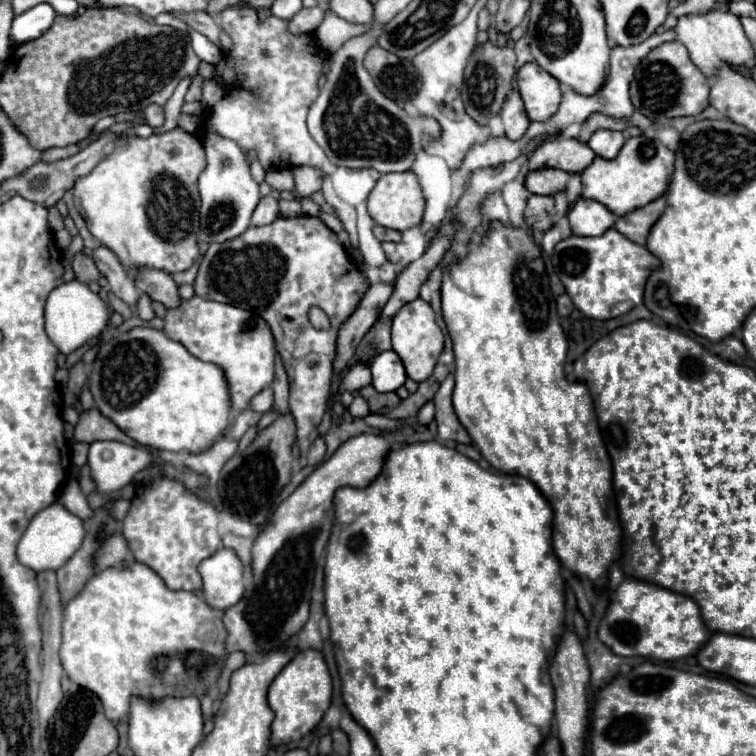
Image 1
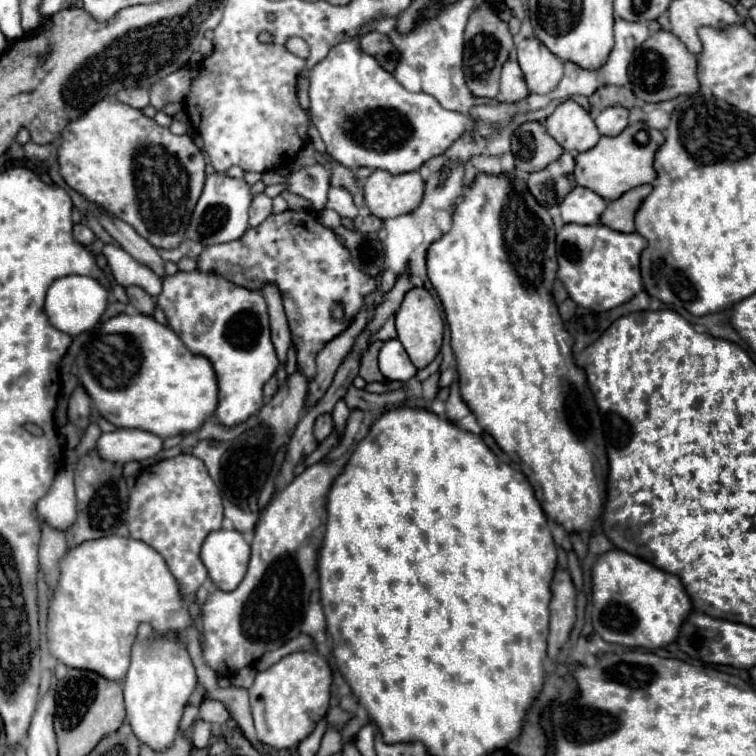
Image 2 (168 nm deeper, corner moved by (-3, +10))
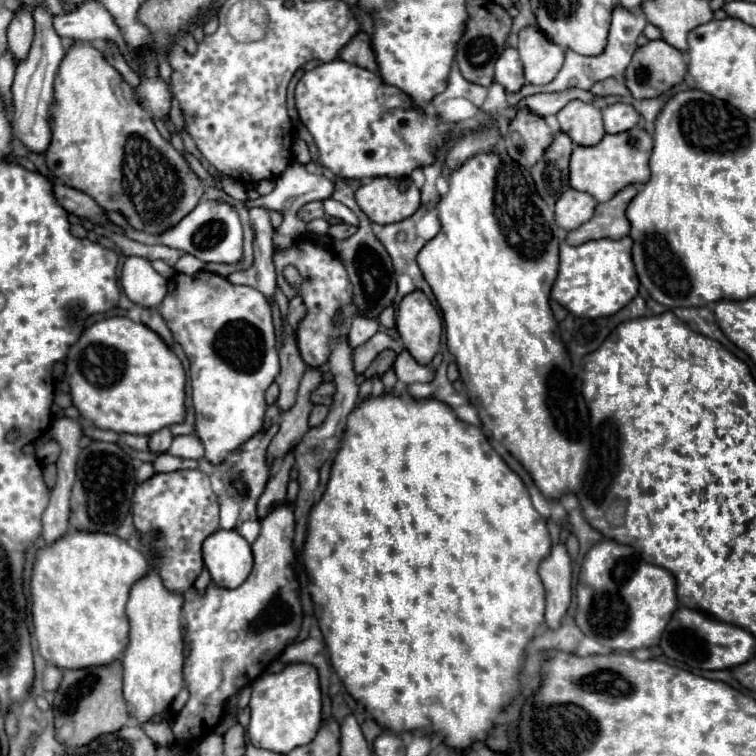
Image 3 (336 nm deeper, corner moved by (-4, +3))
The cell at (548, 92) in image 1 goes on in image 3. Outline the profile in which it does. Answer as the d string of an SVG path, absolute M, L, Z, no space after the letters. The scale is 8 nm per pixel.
M538 27L520 31L518 53L524 63L524 77L530 85L548 85L564 63L564 49L556 47Z

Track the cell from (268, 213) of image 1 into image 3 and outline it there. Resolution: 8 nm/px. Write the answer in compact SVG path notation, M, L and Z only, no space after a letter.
M250 209L250 227L254 229L254 265L246 271L238 271L230 281L258 289L272 303L276 295L276 273L272 263L274 227L270 223L268 209Z

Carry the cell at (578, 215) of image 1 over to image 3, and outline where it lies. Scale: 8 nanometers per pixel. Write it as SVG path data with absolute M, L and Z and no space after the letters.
M568 189L556 201L556 223L566 231L574 231L592 219L596 205L598 203L592 195L576 189Z

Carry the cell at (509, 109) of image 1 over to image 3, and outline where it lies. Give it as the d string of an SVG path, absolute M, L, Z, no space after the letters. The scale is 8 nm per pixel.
M504 49L504 53L496 61L496 83L500 83L508 93L518 93L524 87L524 71L522 61L516 49Z

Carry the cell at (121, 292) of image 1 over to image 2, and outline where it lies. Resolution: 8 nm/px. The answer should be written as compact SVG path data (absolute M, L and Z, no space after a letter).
M131 286L131 288L125 288L127 290L127 296L129 296L129 302L141 312L141 314L153 314L155 310L155 300L143 290L143 288L137 288L137 286Z

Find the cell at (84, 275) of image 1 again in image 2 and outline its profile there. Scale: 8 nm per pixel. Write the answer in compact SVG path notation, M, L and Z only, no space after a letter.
M75 224L75 226L73 226L73 236L75 236L75 240L77 240L79 244L83 244L83 246L91 246L93 240L95 240L95 234L93 234L85 224Z

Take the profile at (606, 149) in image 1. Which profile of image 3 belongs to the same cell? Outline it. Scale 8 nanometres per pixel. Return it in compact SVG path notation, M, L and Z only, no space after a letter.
M614 103L614 105L604 107L602 117L604 117L606 133L622 133L622 131L636 127L638 123L636 109L626 103Z

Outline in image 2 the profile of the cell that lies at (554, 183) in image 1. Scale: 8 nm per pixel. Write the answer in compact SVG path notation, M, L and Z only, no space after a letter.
M525 122L515 128L511 138L515 166L521 172L537 172L557 160L563 152L559 142L543 128L541 122Z

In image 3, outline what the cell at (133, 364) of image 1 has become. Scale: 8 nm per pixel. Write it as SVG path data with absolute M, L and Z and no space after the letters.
M110 317L94 323L82 333L76 345L70 347L66 361L66 381L70 383L72 403L84 419L90 419L100 429L132 435L152 435L164 427L172 427L186 419L186 371L176 353L160 335L144 323L128 317Z

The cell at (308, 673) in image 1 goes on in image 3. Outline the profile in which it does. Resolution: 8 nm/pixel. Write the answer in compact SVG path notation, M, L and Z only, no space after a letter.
M288 663L280 673L264 673L252 681L250 697L250 727L248 735L256 747L290 753L296 747L308 745L320 731L322 723L322 689L314 665Z

